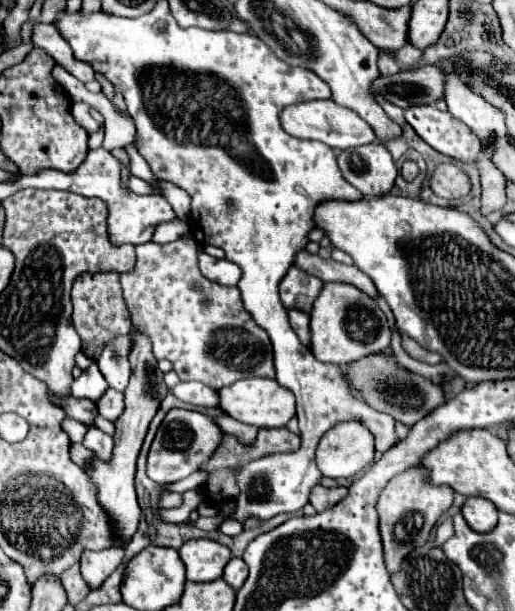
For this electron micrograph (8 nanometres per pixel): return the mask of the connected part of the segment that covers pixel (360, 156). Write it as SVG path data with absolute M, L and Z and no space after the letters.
M379 142L343 150L337 160L343 178L367 198L383 196L393 188L397 168L389 150Z

